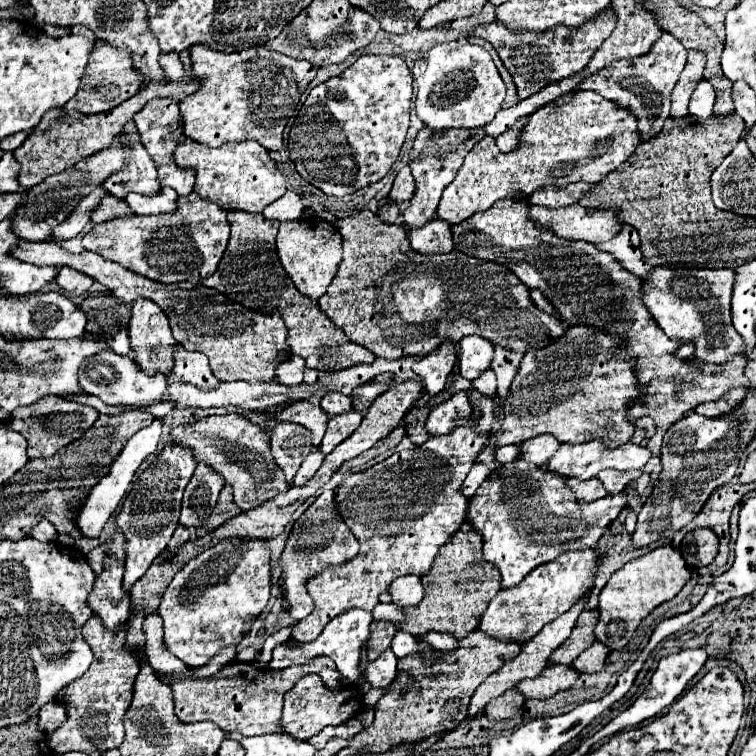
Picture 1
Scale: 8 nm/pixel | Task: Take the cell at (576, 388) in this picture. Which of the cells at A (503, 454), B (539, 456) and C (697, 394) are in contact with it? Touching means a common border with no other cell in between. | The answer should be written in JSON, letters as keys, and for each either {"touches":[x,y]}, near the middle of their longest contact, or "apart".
{"A":{"touches":[506,445]},"B":{"touches":[539,435]},"C":{"touches":[625,354]}}

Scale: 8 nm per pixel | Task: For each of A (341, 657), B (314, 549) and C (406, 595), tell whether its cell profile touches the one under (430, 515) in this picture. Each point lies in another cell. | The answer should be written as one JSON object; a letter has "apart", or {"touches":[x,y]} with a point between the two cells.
{"A":{"touches":[342,613]},"B":{"touches":[331,566]},"C":{"touches":[400,576]}}

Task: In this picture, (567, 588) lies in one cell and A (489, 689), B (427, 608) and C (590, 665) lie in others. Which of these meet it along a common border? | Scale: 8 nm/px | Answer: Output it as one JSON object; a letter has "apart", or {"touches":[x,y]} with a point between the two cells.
{"A":{"touches":[553,619]},"B":{"touches":[486,609]},"C":"apart"}

